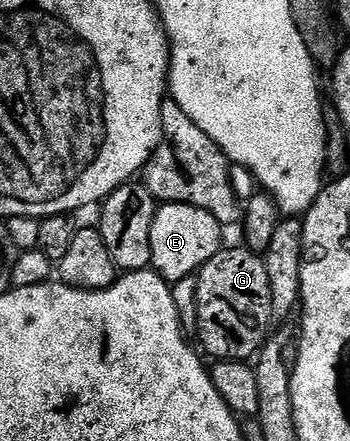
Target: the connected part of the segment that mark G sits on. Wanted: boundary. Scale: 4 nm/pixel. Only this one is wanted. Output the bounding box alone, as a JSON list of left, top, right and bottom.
[195,249,270,361]

